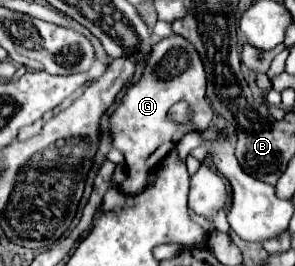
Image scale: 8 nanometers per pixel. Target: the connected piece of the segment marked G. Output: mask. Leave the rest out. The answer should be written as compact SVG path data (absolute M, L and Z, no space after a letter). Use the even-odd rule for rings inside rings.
M171 36L165 40L159 40L145 64L143 72L137 80L125 86L125 96L121 96L121 104L109 114L109 126L111 126L111 144L123 152L125 164L127 164L127 178L121 184L121 188L127 194L141 192L145 188L147 176L161 164L161 158L169 154L177 146L177 142L191 130L203 130L213 120L213 108L207 102L205 96L207 78L203 64L199 60L199 54L187 40L181 36ZM177 102L189 104L189 122L179 124L171 118L169 110ZM155 154L155 160L149 160Z

